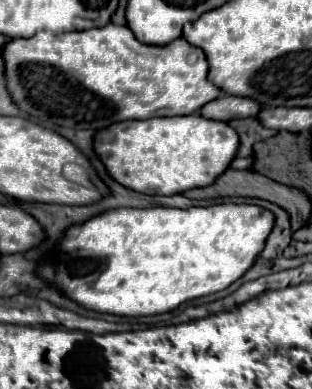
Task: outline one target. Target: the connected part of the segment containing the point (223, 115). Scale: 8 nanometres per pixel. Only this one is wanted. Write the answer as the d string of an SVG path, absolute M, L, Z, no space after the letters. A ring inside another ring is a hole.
M223 95L205 103L197 111L197 115L215 119L215 121L231 121L231 119L241 119L241 117L255 117L255 111L259 111L259 103L251 103L251 99Z

